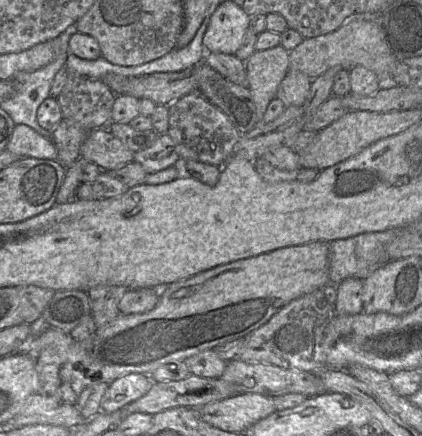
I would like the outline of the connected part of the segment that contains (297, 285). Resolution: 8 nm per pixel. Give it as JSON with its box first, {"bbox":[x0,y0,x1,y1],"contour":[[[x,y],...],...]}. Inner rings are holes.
{"bbox":[22,241,329,390],"contour":[[[313,241],[310,243],[302,245],[287,246],[275,249],[271,252],[259,254],[257,256],[248,257],[244,259],[239,259],[227,264],[219,265],[209,270],[205,270],[188,278],[178,280],[160,289],[160,298],[155,306],[149,312],[141,314],[129,314],[123,315],[119,314],[113,321],[104,327],[96,329],[95,333],[84,341],[76,341],[70,333],[65,333],[62,330],[49,327],[44,331],[39,337],[33,338],[29,333],[29,343],[22,348],[22,352],[30,352],[36,358],[38,354],[44,349],[52,349],[55,354],[60,358],[60,377],[61,382],[70,382],[72,388],[77,390],[82,390],[87,386],[93,385],[95,383],[107,383],[111,384],[115,380],[125,377],[126,375],[132,373],[150,373],[153,372],[158,367],[171,363],[173,361],[185,360],[186,358],[209,349],[213,349],[218,345],[224,344],[226,342],[237,340],[249,334],[250,332],[256,330],[260,326],[264,325],[269,319],[277,313],[283,306],[288,304],[290,301],[310,293],[316,289],[323,288],[327,283],[329,283],[329,242],[328,241]]]}

